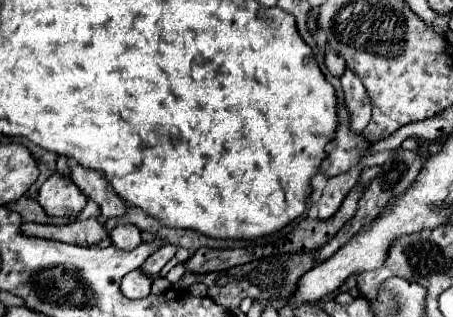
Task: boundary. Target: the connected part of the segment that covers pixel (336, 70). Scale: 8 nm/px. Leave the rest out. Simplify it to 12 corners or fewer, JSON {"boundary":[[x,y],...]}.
{"boundary":[[327,50],[325,66],[333,76],[341,78],[345,62]]}

